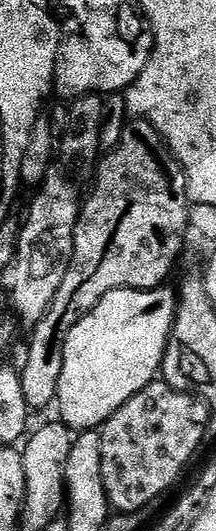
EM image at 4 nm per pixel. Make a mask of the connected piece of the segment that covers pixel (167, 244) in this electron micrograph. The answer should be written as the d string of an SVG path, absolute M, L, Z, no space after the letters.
M133 118L125 122L122 141L118 141L118 145L99 160L94 174L96 184L83 200L76 232L73 235L72 263L48 312L30 331L32 340L28 343L28 360L25 361L24 367L19 368L26 405L33 412L56 403L58 381L62 377L64 342L70 329L74 329L74 325L78 325L82 317L91 313L98 305L98 301L106 297L106 293L118 289L149 291L155 287L165 286L169 282L168 274L171 273L172 266L175 265L176 258L184 247L184 234L187 236L190 231L188 178L180 168L180 162L172 156L172 150L168 148L158 129L154 129L154 125L150 125L147 119Z

